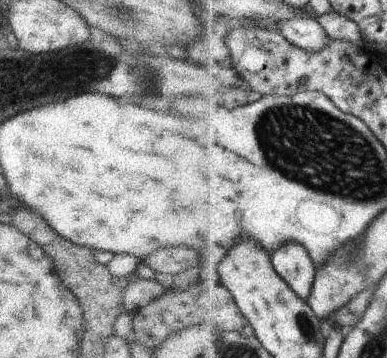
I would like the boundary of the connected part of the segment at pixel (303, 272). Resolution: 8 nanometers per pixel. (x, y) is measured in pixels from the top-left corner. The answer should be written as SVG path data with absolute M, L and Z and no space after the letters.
M289 244L281 248L279 254L275 254L273 264L277 272L289 282L289 286L299 294L299 298L309 302L318 273L318 266L315 266L309 252L299 244Z

